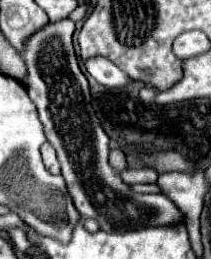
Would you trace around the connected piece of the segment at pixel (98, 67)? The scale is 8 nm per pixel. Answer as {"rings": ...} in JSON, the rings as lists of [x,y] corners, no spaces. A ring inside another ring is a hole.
{"rings":[[[90,57],[86,59],[86,69],[88,73],[104,87],[122,87],[130,81],[128,75],[124,75],[114,63],[110,63],[106,57]]]}

